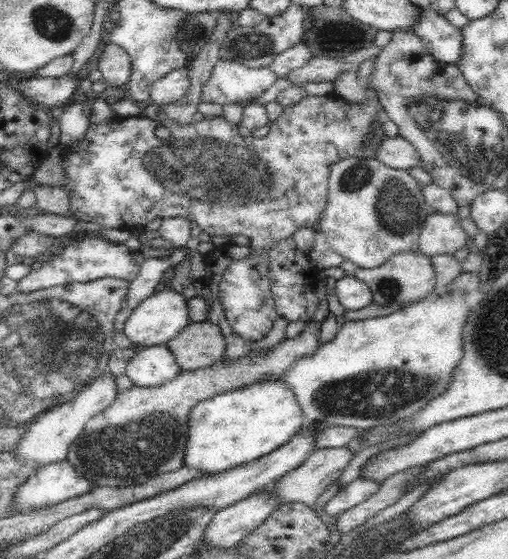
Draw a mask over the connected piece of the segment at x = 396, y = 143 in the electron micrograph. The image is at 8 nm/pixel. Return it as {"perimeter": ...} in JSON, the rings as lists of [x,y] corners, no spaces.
{"perimeter":[[[400,136],[382,138],[375,149],[375,158],[384,165],[399,170],[421,167],[421,157],[416,148]]]}

